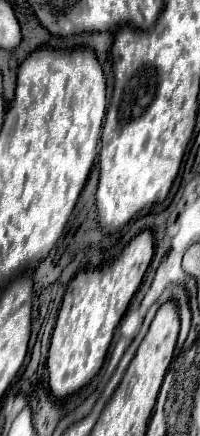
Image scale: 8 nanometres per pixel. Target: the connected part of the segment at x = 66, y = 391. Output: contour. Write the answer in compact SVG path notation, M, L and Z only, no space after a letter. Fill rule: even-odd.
M150 230L140 232L122 252L122 256L102 270L86 270L68 284L48 354L48 382L56 398L70 396L84 388L102 368L110 348L114 330L124 316L132 296L142 284L144 272L154 254L154 238Z

